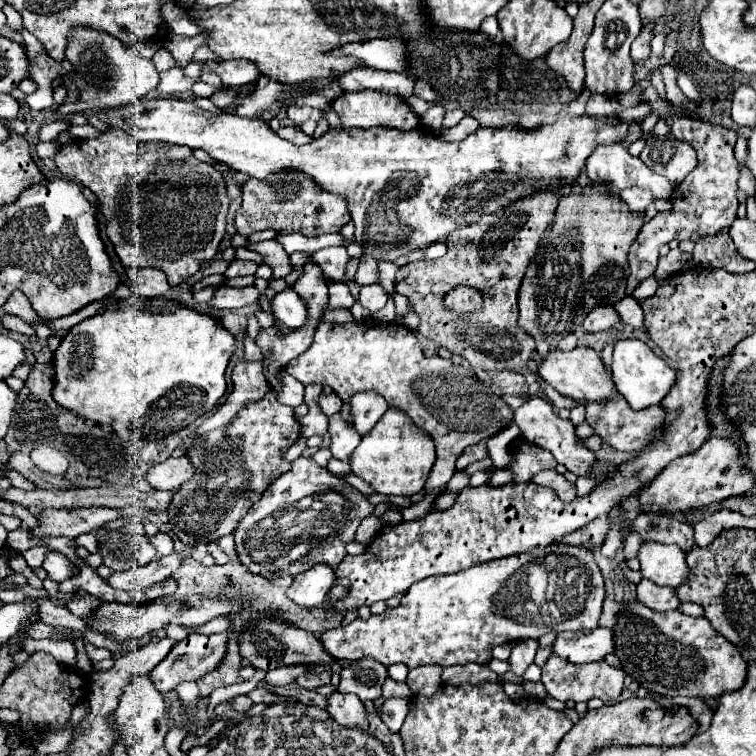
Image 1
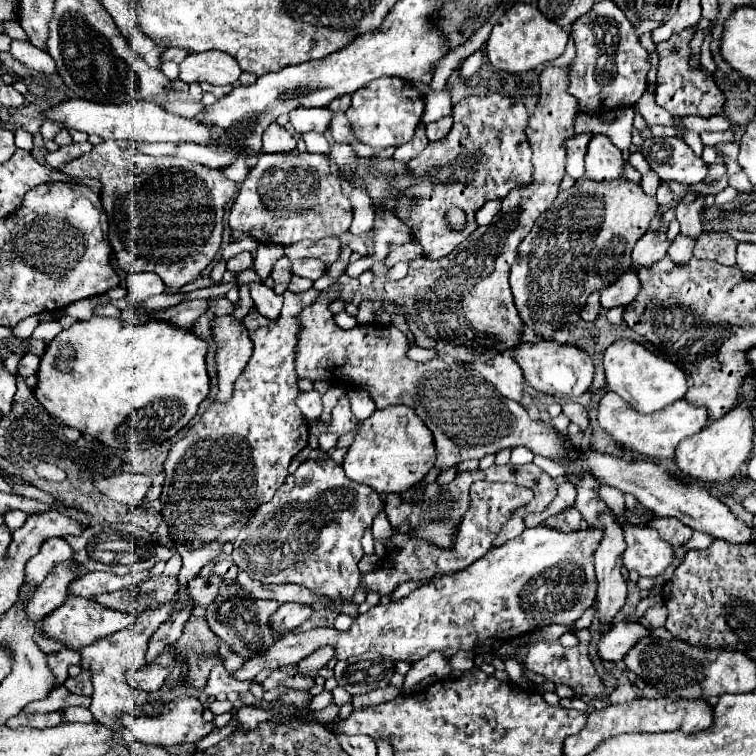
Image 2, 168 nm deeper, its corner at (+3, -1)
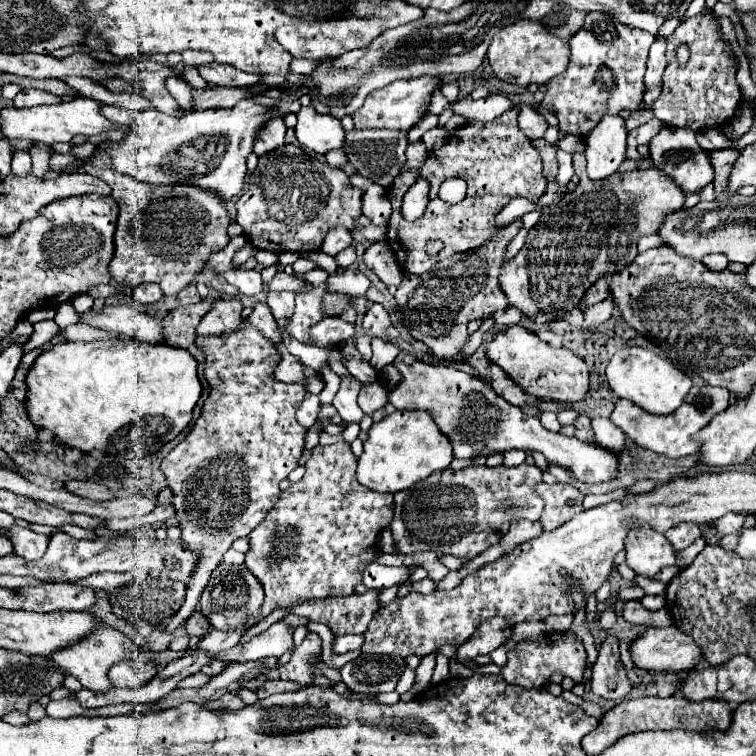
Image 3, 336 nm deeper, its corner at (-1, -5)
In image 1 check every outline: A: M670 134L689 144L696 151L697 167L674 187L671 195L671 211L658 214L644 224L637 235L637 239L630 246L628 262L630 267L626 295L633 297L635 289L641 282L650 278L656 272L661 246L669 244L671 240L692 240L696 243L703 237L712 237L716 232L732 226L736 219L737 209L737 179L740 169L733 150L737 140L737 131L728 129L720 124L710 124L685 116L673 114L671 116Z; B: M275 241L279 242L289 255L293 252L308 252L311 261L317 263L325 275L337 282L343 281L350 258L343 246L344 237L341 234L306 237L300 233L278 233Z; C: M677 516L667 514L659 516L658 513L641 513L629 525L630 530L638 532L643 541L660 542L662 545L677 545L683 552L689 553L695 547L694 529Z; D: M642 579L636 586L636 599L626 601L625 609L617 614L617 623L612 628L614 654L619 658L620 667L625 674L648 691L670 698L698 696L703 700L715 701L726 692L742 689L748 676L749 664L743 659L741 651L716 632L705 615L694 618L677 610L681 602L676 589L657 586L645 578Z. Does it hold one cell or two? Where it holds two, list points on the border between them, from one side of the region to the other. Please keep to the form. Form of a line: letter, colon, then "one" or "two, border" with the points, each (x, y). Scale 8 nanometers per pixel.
A: one
B: two, border (342, 245), (322, 247), (310, 255)
C: one
D: two, border (635, 599), (657, 611), (676, 610)

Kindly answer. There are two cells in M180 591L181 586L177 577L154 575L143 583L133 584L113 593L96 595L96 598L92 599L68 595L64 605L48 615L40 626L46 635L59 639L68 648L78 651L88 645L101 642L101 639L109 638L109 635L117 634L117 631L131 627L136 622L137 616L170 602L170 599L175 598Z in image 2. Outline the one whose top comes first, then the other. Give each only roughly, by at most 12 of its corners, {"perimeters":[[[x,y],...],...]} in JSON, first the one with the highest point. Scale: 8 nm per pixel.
{"perimeters":[[[154,575],[140,584],[96,595],[114,611],[139,616],[181,591],[175,576]],[[68,595],[40,626],[78,651],[137,616]]]}

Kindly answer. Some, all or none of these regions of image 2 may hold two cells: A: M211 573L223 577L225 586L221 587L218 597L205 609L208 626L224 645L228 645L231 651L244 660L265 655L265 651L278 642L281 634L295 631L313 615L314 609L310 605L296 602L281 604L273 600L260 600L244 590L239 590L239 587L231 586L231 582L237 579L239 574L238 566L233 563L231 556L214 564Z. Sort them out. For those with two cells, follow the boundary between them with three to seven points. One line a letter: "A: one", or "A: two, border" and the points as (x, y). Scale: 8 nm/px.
A: two, border (280, 603), (270, 618), (271, 626), (280, 634)

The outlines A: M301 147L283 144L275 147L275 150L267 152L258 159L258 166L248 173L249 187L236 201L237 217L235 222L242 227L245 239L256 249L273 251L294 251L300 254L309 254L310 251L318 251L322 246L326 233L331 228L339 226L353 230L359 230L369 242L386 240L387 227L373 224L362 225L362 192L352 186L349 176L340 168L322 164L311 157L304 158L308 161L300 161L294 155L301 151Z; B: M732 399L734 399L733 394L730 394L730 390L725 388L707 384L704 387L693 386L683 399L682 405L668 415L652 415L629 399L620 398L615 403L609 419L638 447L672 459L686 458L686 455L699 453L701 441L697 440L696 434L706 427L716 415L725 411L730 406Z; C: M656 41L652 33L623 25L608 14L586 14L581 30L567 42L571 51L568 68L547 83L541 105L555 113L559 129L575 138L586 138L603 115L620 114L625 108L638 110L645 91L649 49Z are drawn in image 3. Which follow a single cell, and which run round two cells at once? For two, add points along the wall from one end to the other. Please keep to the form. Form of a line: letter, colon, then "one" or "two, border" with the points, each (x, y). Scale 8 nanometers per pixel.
A: one
B: one
C: one

